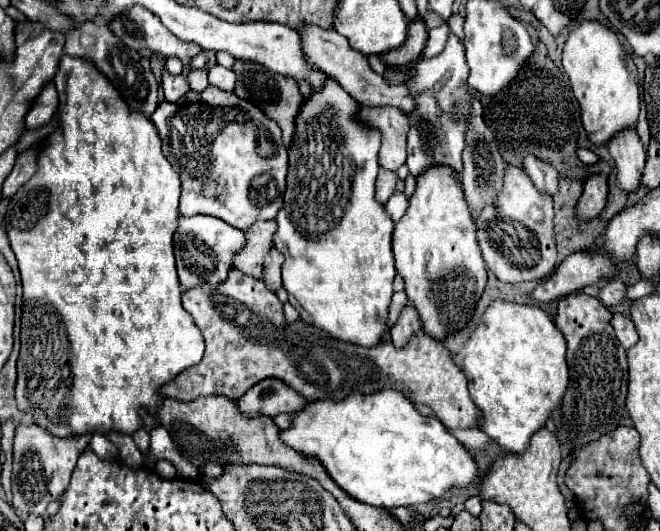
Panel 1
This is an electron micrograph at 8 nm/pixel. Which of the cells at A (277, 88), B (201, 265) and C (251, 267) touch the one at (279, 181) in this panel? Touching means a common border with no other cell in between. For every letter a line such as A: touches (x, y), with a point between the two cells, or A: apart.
A: touches (264, 115)
B: touches (214, 217)
C: touches (259, 221)

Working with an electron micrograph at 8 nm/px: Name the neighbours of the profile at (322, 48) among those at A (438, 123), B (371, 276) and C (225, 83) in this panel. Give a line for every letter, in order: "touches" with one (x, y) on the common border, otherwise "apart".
A: touches (412, 98)
B: touches (345, 90)
C: apart

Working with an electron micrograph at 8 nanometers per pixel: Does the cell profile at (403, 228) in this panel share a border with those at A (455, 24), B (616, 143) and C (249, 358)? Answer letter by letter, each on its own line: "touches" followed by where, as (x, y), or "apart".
A: apart
B: apart
C: touches (430, 336)

